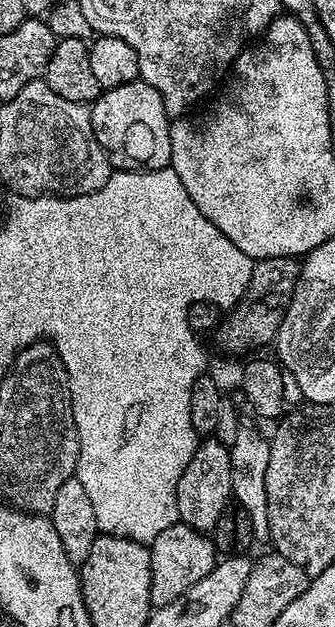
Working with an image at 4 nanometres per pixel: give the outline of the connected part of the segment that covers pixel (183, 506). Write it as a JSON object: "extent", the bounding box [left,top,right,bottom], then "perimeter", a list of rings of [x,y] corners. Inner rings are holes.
{"extent":[177,437,232,532],"perimeter":[[[207,437],[196,446],[189,465],[177,481],[177,509],[179,522],[194,531],[214,532],[223,511],[232,502],[231,493],[231,449],[214,437]]]}

